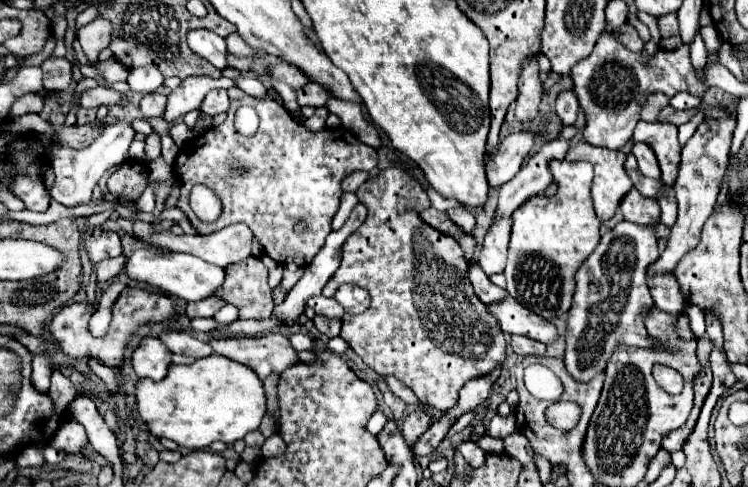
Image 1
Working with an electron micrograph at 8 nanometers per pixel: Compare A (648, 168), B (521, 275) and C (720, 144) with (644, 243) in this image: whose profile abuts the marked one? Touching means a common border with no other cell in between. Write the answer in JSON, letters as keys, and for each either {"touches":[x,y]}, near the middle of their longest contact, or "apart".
{"A":"apart","B":{"touches":[576,271]},"C":{"touches":[651,264]}}

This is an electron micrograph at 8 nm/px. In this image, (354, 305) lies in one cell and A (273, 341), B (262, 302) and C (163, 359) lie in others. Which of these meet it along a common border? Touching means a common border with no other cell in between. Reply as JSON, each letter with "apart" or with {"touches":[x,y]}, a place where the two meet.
{"A":"apart","B":"apart","C":"apart"}

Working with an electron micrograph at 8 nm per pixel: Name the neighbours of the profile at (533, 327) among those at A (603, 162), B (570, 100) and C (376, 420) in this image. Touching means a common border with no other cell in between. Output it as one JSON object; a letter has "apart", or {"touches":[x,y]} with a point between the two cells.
{"A":"apart","B":"apart","C":"apart"}

